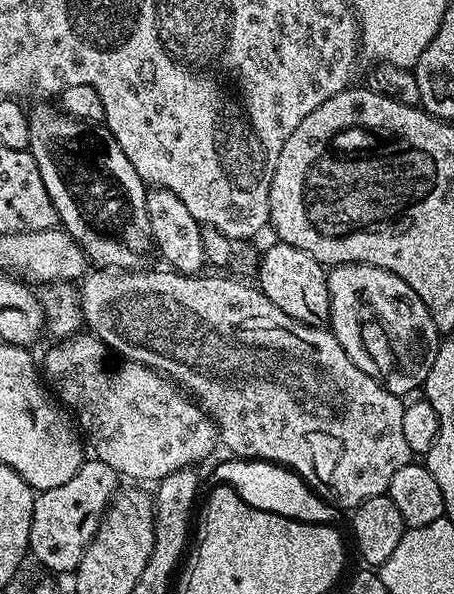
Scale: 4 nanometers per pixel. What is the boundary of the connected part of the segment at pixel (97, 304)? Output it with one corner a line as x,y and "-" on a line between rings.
95,269
83,276
78,284
79,304
83,310
83,321
86,330
96,335
104,345
110,347
116,355
124,359
132,359
135,363
143,363
151,367
159,374
167,376
184,391
190,393
195,402
210,415
215,422
218,438
228,447
232,456
248,460
267,460
277,463
282,467
291,468
300,478
306,480
311,490
316,495
322,496
329,503
339,509
354,509
369,497
386,495
389,489
389,481
393,481
393,473
401,469
401,465
412,462
413,454
409,442
405,439
402,413
404,400
400,396
389,393
382,383
378,383
369,373
357,369
353,361
341,349
337,337
329,329
310,327
301,321
293,321
258,286
242,283
239,279
226,279
226,274
200,273
197,275
181,275
177,271
162,269
163,271
147,271
148,269
136,269
133,271
120,271
118,269

